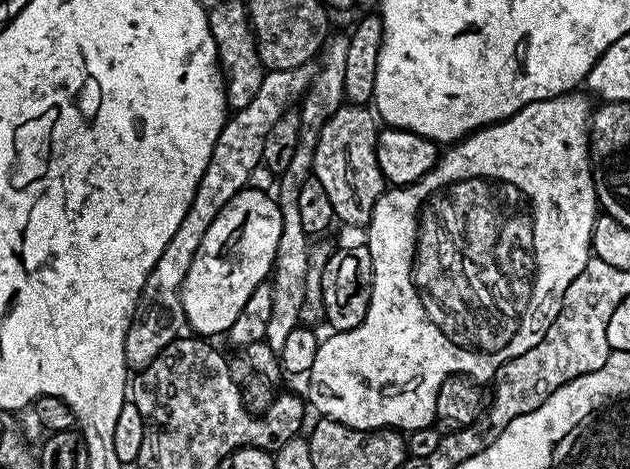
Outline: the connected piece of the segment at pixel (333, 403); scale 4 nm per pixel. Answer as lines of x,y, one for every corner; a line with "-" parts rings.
582,93
557,95
551,99
529,103
512,117
481,127
466,138
447,146
439,154
438,164
424,177
420,177
420,181
406,187
391,186
375,198
373,207
368,211
370,228
367,229
364,239
364,245
370,250
374,270
368,309
360,325
350,331
330,333
327,339
323,338
319,342
316,361
312,361
308,376
308,403
313,410
315,407
319,411
319,416
334,419
337,423
343,423
357,431
397,429
399,432
409,433
424,429
434,423
436,393
440,393
440,385
444,380
451,377
493,380
500,365
540,345
552,321
556,321
560,313
563,293
576,277
580,277
584,265
588,265
592,257
594,222
600,214
598,194
594,188
594,173
590,165
591,100
585,94
578,94

